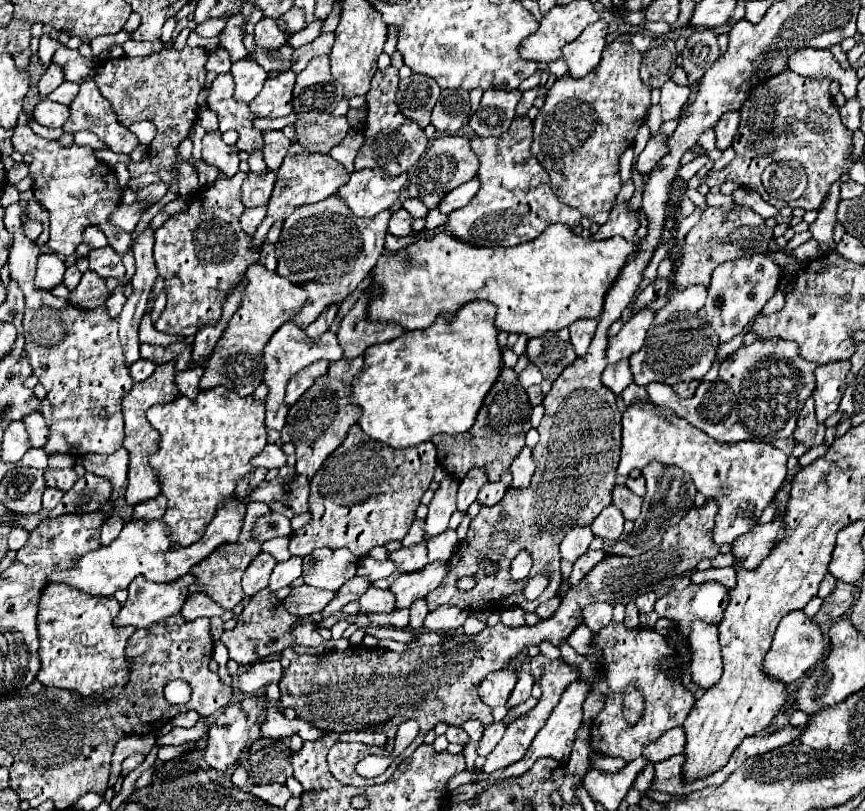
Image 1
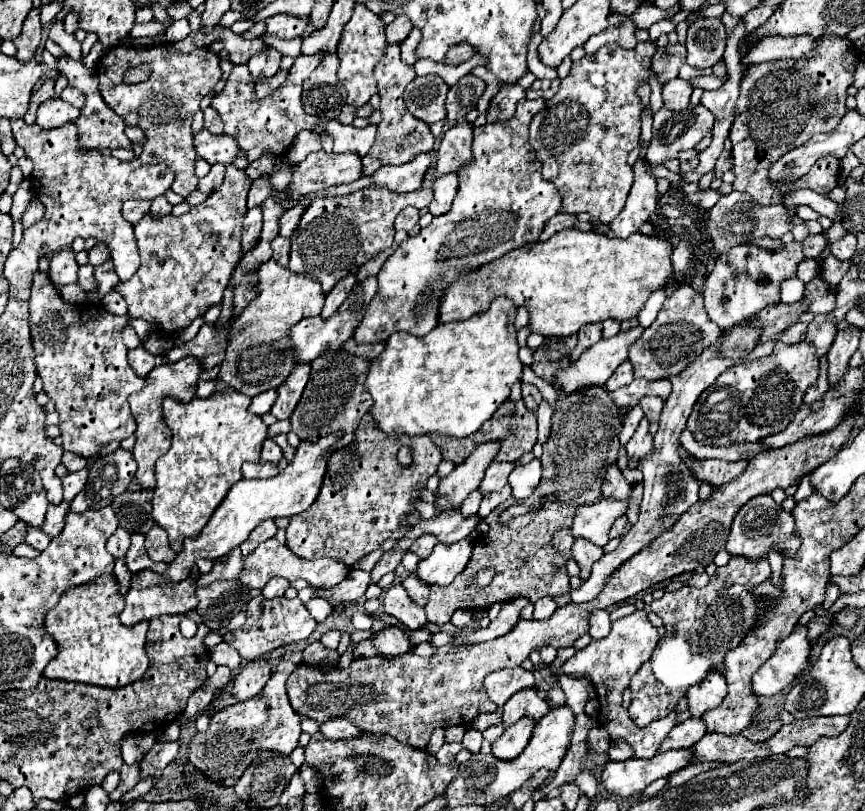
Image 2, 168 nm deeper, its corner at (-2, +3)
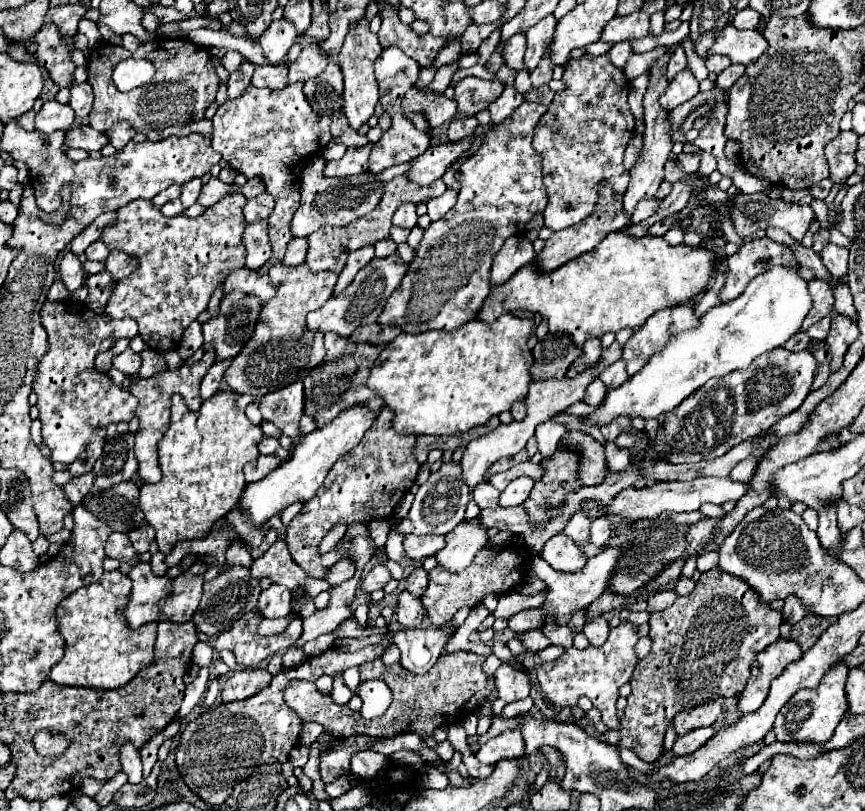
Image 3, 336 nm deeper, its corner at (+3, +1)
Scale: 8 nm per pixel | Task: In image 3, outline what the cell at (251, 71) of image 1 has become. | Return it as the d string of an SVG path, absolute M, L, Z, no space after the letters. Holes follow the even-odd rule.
M279 20L279 22L271 22L269 30L265 30L261 42L257 44L261 46L263 56L271 64L281 64L289 48L295 44L295 40L297 40L297 30L293 28L293 24L287 20Z

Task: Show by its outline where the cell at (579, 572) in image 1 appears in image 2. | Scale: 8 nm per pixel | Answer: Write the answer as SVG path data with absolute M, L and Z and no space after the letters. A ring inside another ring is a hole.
M576 538L574 544L572 544L572 558L576 560L576 564L580 566L580 578L586 580L590 576L590 570L592 570L592 564L596 560L602 558L602 548L598 548L596 544L588 542L586 538Z

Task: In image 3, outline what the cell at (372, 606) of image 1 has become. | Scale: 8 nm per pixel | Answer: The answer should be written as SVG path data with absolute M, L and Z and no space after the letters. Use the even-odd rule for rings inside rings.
M407 590L399 592L397 596L397 606L395 606L395 616L397 616L397 622L403 626L403 628L419 628L423 624L423 616L425 616L425 610L421 606L421 602L409 594Z

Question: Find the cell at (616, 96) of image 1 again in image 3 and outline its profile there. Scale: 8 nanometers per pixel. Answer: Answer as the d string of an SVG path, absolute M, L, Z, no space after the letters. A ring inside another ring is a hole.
M609 54L581 56L575 60L569 60L565 66L563 84L565 84L565 90L555 94L545 116L541 116L541 122L537 124L537 130L533 136L533 148L543 158L543 184L549 196L549 204L543 210L543 216L545 216L545 226L551 230L563 230L567 226L573 226L585 220L595 210L595 204L599 198L599 184L603 182L613 186L617 196L623 196L629 184L629 172L623 168L623 154L625 154L627 142L635 134L635 118L627 104L629 80L623 68L617 68L611 64Z

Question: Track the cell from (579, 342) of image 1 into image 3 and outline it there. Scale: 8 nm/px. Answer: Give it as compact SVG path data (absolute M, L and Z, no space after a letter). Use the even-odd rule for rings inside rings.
M589 338L589 342L585 342L585 346L583 346L583 354L569 366L567 376L573 378L579 372L583 372L587 366L591 366L593 362L597 362L601 358L601 352L603 352L603 348L601 348L599 340L597 338Z

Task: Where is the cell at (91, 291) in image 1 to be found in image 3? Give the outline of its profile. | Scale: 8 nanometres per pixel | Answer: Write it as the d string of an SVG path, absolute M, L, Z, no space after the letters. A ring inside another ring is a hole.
M113 250L109 254L109 258L105 260L105 270L113 276L113 280L125 278L127 274L131 274L137 268L135 258L129 258L129 254L121 252L121 250Z

